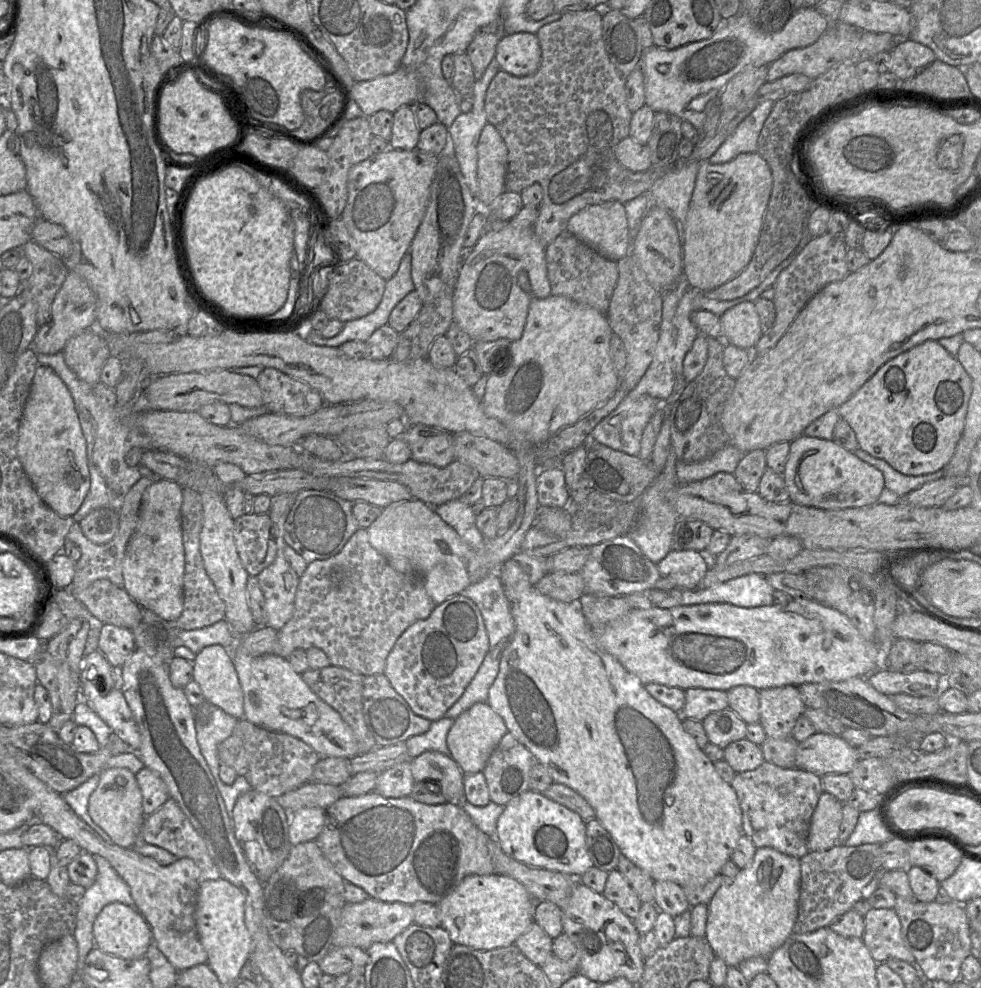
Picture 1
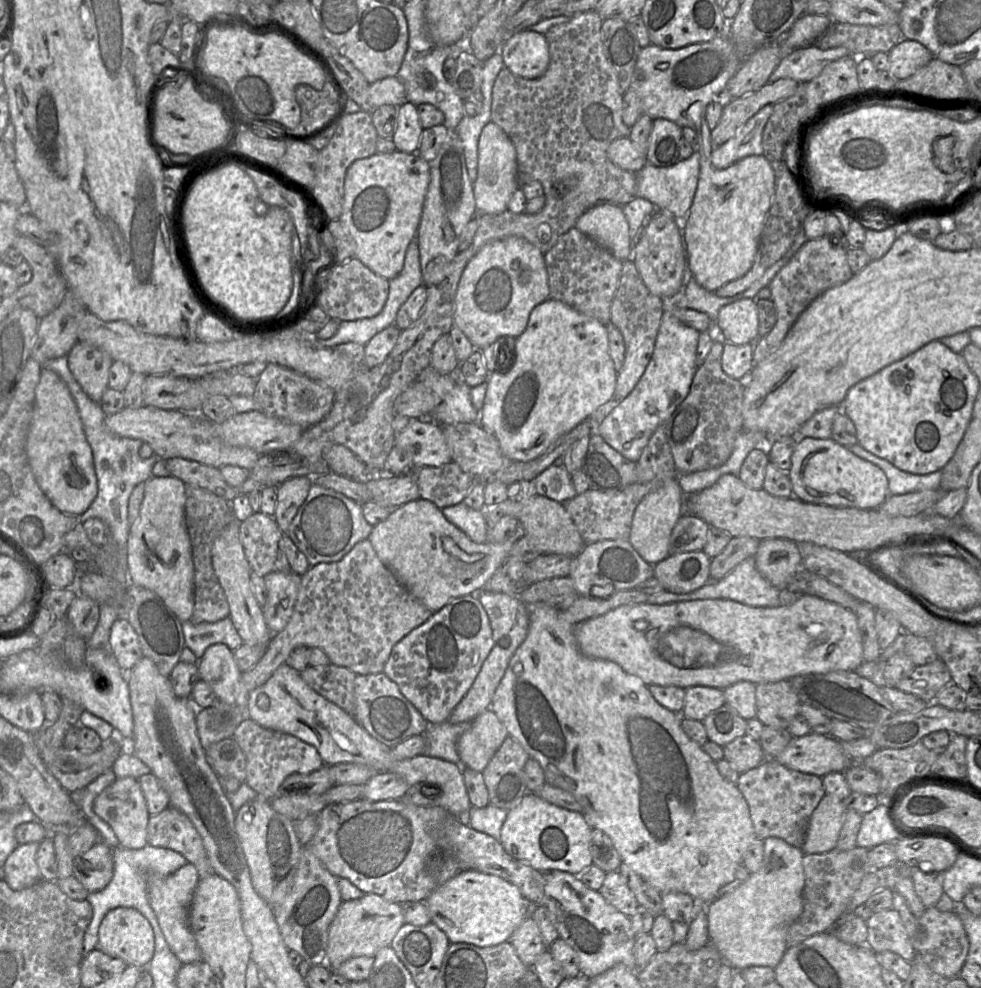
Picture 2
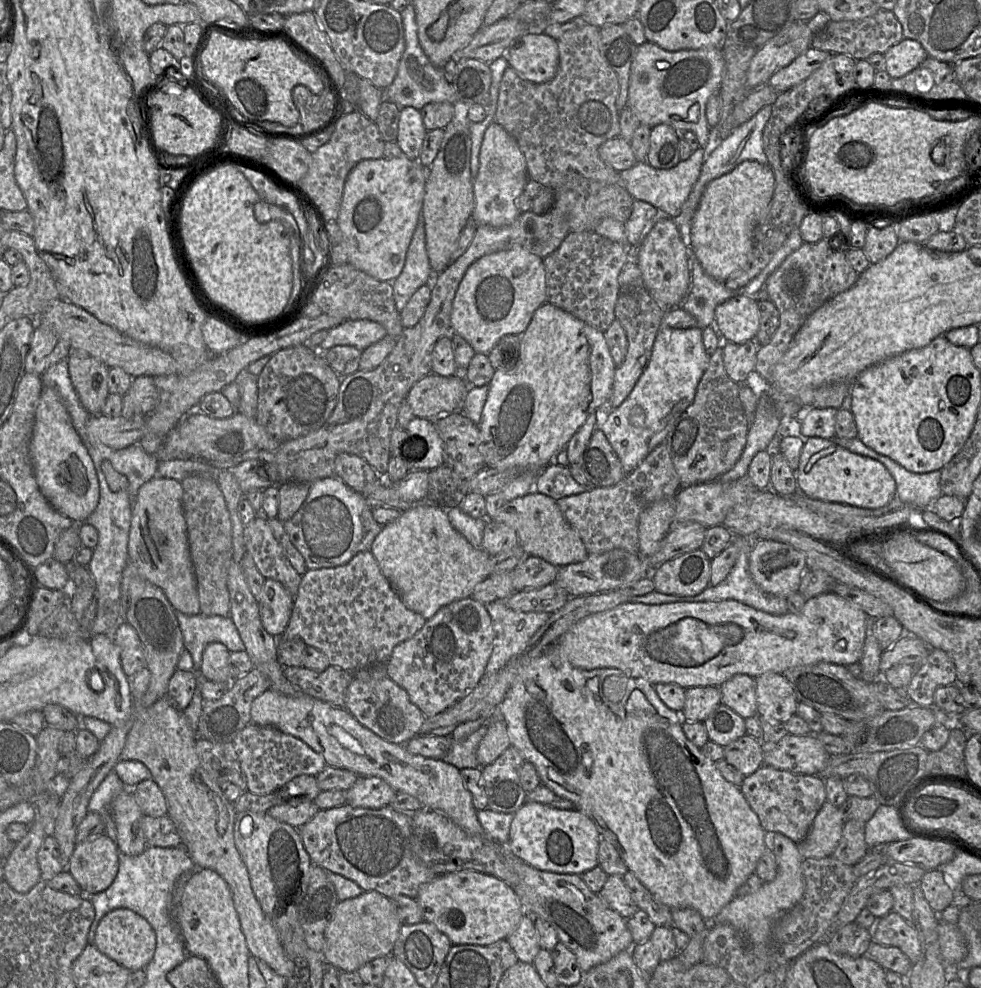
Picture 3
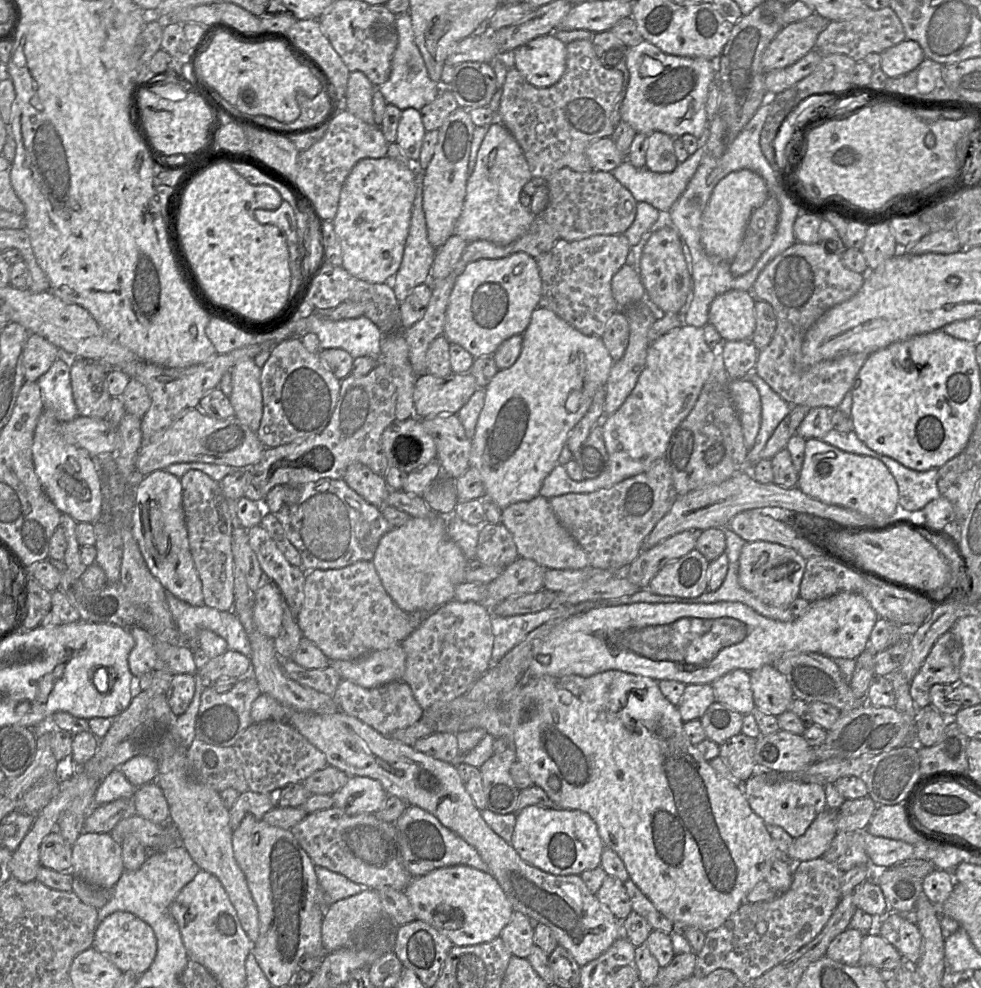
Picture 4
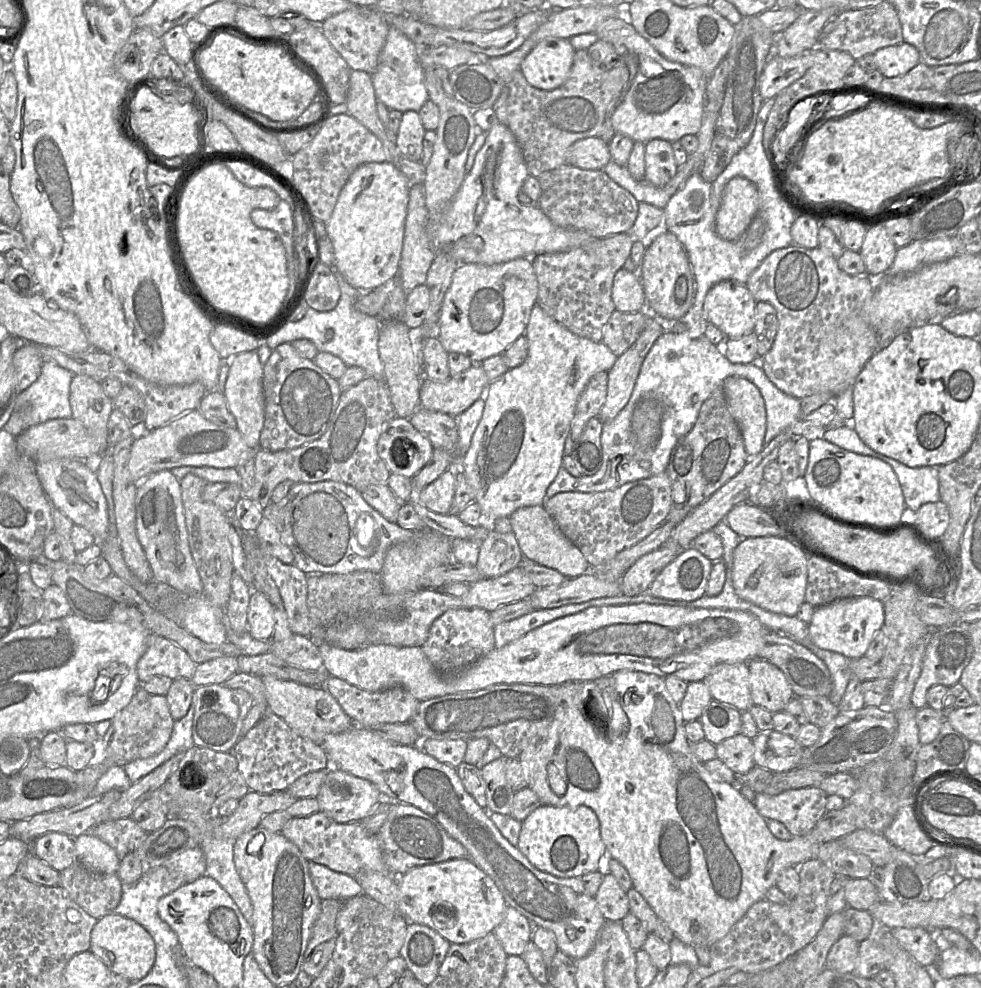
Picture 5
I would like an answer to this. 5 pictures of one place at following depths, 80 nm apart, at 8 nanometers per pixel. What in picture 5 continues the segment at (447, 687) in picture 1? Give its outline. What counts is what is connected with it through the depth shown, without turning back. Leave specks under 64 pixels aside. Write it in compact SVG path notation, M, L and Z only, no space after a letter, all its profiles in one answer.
M455 608L447 610L432 623L427 640L421 649L433 668L446 677L456 675L474 664L495 649L494 644L494 626L488 611L481 608Z

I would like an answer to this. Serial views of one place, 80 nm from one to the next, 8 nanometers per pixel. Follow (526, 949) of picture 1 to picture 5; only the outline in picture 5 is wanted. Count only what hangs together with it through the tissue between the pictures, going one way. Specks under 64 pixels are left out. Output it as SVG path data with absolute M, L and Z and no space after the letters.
M508 906L502 922L493 930L493 934L507 955L521 956L531 940L532 931L529 920L516 909Z

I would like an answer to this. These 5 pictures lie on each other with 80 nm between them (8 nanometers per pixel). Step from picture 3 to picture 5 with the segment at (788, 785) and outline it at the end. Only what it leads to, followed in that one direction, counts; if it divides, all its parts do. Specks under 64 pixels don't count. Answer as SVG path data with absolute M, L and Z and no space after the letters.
M809 786L783 791L777 795L756 794L753 805L765 819L781 822L792 837L802 837L808 834L825 815L827 794L818 786Z

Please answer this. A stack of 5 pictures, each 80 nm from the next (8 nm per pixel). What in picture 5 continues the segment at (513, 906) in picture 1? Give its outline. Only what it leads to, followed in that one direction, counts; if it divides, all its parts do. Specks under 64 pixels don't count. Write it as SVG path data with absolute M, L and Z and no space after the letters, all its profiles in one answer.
M469 858L417 866L394 876L398 885L398 911L409 922L428 926L451 944L468 943L493 933L502 922L507 904L483 870Z

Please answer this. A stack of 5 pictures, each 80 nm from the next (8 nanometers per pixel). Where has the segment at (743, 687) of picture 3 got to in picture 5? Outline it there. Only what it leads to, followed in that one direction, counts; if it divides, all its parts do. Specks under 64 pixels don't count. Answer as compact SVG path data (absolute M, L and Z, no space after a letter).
M747 662L720 663L703 682L708 686L712 699L731 705L741 712L748 711L754 705L750 694Z

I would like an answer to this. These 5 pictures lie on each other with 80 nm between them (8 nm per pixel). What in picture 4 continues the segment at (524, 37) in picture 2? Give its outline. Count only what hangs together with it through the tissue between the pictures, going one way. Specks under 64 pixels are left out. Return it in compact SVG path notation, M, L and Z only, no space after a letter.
M552 33L538 36L516 48L508 57L525 80L538 88L557 83L566 69L566 44Z

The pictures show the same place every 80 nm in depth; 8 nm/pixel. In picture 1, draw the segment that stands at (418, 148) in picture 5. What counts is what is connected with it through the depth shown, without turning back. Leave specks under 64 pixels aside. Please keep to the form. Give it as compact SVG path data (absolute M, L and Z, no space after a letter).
M403 105L393 113L391 148L414 150L417 148L421 130L419 129L412 105Z

